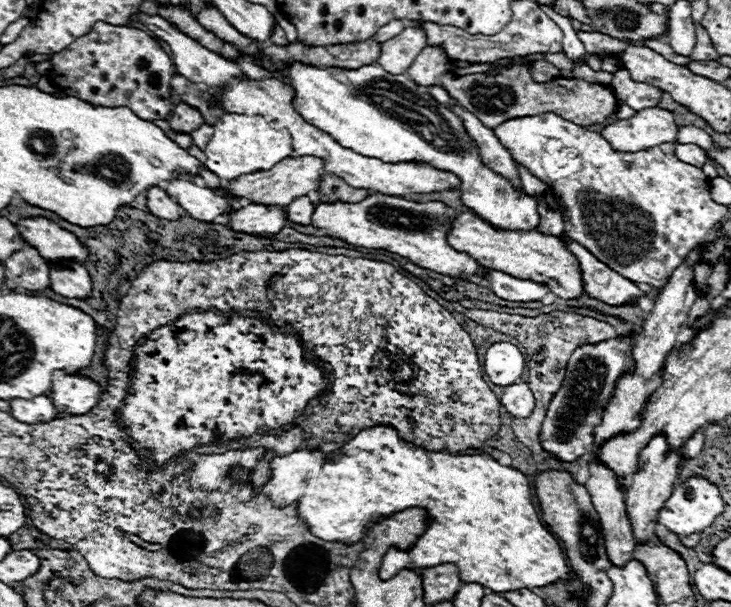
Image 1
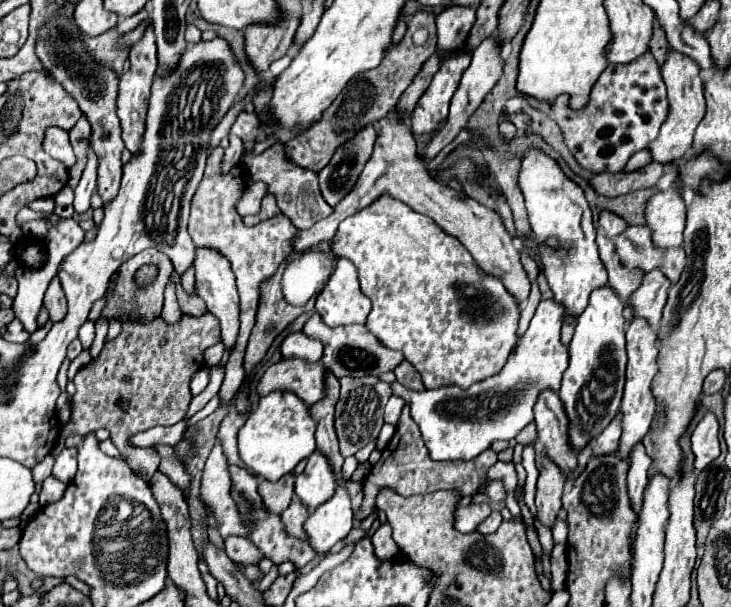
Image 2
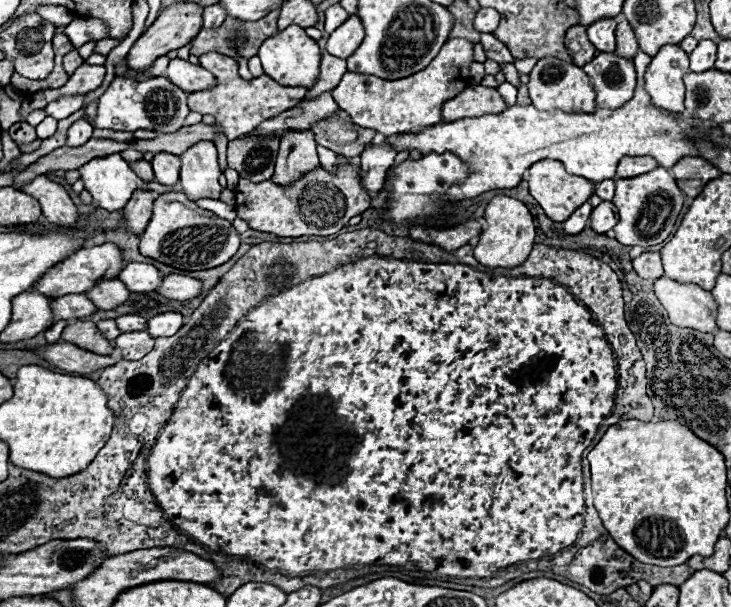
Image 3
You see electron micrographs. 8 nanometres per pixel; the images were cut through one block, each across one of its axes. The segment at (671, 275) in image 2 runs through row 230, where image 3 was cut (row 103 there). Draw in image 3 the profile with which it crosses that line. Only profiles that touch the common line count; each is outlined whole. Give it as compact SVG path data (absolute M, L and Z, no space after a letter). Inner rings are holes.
M638 52L634 56L638 84L636 84L632 100L628 100L624 106L620 106L616 110L600 108L594 114L584 114L584 112L564 112L564 110L536 110L534 106L514 104L500 114L482 114L482 116L474 116L474 118L442 122L442 124L436 124L432 128L424 128L420 132L406 132L406 134L398 134L398 136L392 136L392 138L386 138L386 140L380 134L376 134L372 144L388 142L388 146L392 146L392 150L396 150L396 152L418 150L422 156L430 154L430 152L438 152L438 154L440 152L442 154L452 152L452 154L456 154L468 166L468 176L462 182L452 184L452 188L448 188L444 194L432 194L432 198L444 196L444 198L452 198L452 200L476 198L482 192L496 190L496 188L516 188L522 182L524 172L540 160L558 160L558 162L564 164L564 168L570 174L584 176L584 178L588 178L596 184L606 180L606 178L616 178L616 166L626 156L652 156L652 158L656 158L660 168L670 170L674 164L678 164L686 156L702 158L700 152L696 150L694 142L690 140L690 130L698 130L698 128L694 124L688 124L682 118L668 114L668 112L662 112L660 108L650 104L650 98L644 90L644 66L648 66L650 60L652 58L644 52Z

